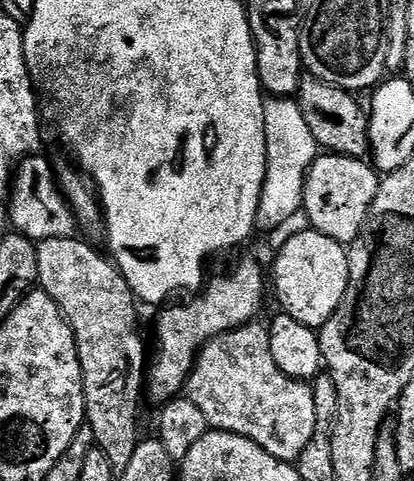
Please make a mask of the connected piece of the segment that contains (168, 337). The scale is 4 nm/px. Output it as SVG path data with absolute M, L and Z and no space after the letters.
M240 262L225 278L216 278L213 282L211 279L199 293L189 297L192 298L189 302L184 302L181 306L168 304L159 311L161 314L156 318L156 347L153 350L151 347L150 361L146 366L147 397L149 394L158 404L168 403L177 397L188 385L188 374L192 371L201 348L210 340L217 338L219 334L237 330L257 317L256 313L264 306L264 278L266 282L266 270L263 270L258 263Z

